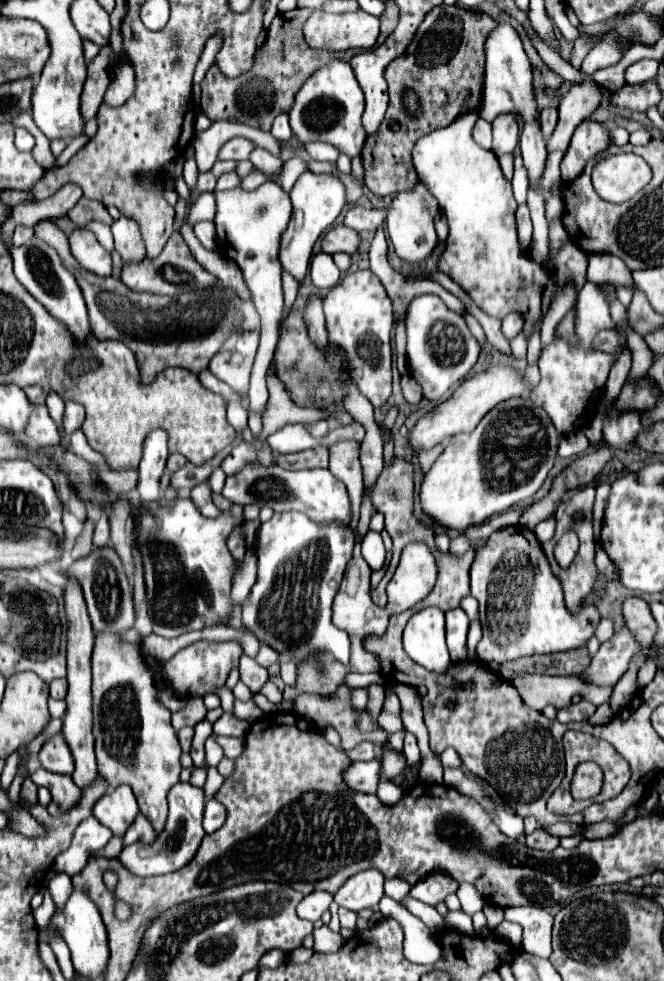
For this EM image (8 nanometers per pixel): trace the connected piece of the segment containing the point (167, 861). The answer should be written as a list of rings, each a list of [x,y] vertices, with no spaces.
[[[179,782],[169,792],[169,816],[165,822],[163,832],[159,832],[153,840],[153,844],[131,844],[123,848],[119,854],[119,860],[137,876],[157,876],[157,874],[169,874],[173,870],[183,868],[197,852],[205,830],[201,826],[203,822],[203,808],[205,808],[205,794],[201,788],[195,788],[187,782]]]

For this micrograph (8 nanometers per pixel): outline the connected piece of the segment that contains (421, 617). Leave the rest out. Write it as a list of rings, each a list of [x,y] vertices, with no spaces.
[[[439,608],[415,612],[403,632],[407,656],[427,670],[445,670],[451,662],[445,644],[445,614]]]

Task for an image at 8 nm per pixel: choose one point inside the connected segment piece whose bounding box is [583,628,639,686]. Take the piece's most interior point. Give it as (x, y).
(611, 662)

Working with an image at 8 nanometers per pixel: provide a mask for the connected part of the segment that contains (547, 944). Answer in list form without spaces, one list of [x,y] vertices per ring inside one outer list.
[[[537,906],[505,908],[505,920],[523,926],[523,946],[533,956],[549,960],[551,956],[551,926],[553,918]]]

